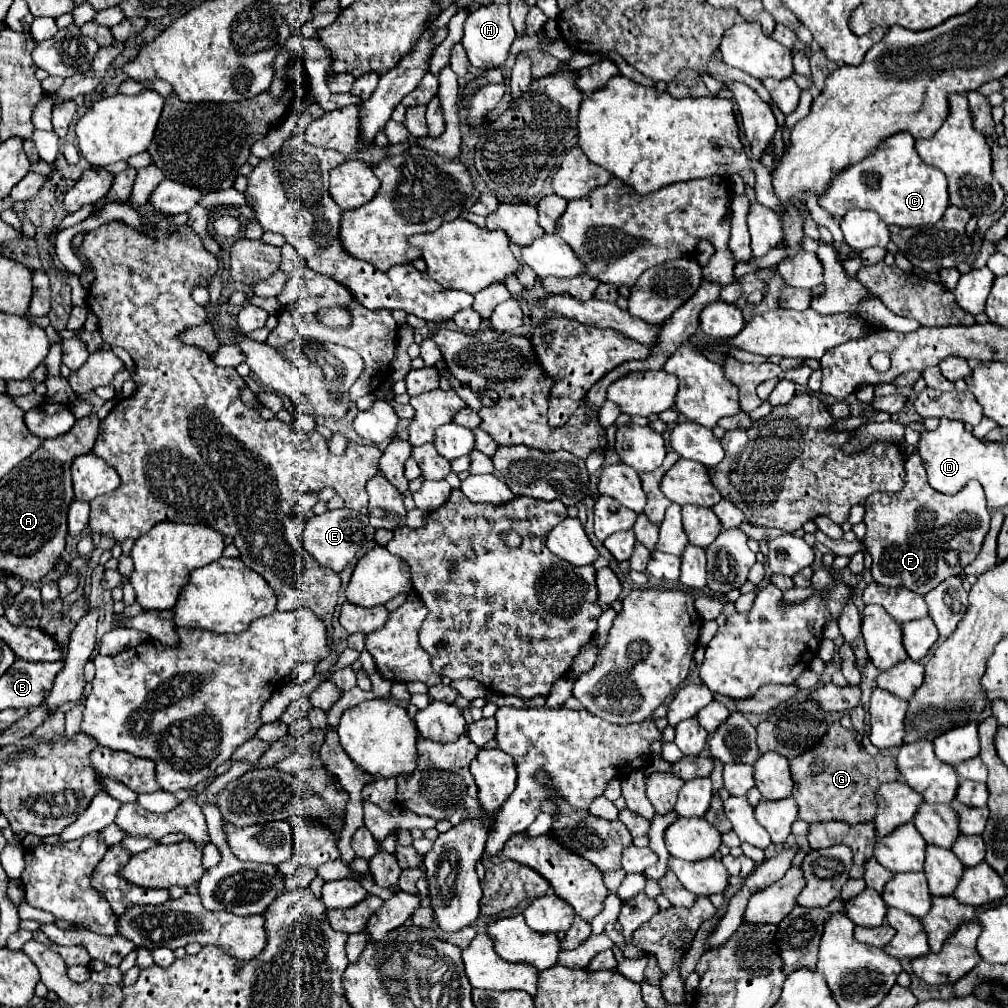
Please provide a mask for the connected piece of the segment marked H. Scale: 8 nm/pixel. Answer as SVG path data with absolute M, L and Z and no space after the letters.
M486 4L480 6L476 12L472 12L464 22L464 38L462 44L466 48L466 54L470 58L470 64L476 68L496 68L502 66L510 54L510 46L516 38L514 26L508 16L508 4Z

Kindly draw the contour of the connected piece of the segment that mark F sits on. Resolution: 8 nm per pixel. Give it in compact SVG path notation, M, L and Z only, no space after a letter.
M918 454L906 460L906 478L900 492L874 492L866 500L866 536L864 546L872 556L872 578L882 586L904 586L918 594L928 594L950 576L960 576L962 570L978 556L984 536L990 528L990 512L980 482L970 480L958 494L938 494L926 480L926 470Z

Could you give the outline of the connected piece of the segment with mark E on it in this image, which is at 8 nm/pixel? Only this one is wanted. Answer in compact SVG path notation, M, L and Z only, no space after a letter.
M340 508L340 510L328 510L320 516L312 516L306 520L304 528L304 548L326 568L332 568L334 572L342 572L342 568L356 558L358 554L366 554L376 546L374 542L374 528L370 526L368 514L360 514L356 510Z

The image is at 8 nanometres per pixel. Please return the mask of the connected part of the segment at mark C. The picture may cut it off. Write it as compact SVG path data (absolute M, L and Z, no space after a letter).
M898 132L886 138L872 156L850 164L836 174L828 192L820 196L818 202L840 218L856 208L874 210L884 224L896 224L900 228L934 224L944 216L950 204L946 176L942 170L922 162L914 150L914 138L908 132Z

